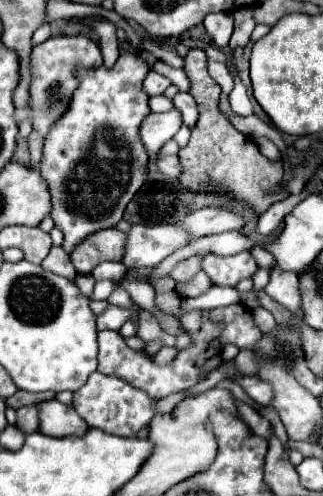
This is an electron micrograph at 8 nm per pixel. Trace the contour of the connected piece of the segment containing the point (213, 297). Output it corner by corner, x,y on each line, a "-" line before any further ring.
212,286
208,292
204,292
198,298
184,298
180,305
181,310
189,312
193,310
210,310
210,308
220,308
228,304
240,302
240,294
236,288
222,288
222,286

